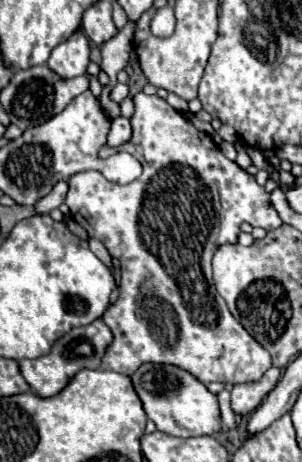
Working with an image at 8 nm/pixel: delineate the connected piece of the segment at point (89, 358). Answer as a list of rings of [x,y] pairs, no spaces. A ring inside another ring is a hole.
[[[94,320],[92,324],[80,326],[80,328],[72,328],[68,334],[58,338],[48,354],[44,354],[40,358],[34,358],[34,360],[20,360],[18,362],[20,374],[30,384],[30,388],[34,390],[36,396],[40,396],[40,398],[54,396],[70,382],[70,378],[80,368],[92,368],[92,370],[98,368],[100,366],[100,356],[104,354],[104,348],[110,342],[112,342],[110,328],[102,320]]]

